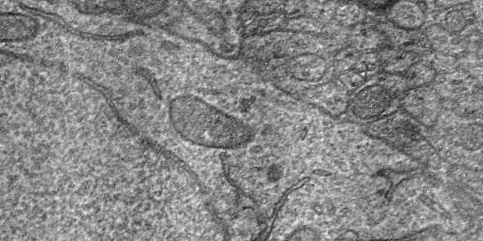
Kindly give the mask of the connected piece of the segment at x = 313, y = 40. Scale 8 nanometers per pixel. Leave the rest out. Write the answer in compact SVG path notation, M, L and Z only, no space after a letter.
M275 30L244 37L241 58L277 88L290 95L336 80L335 54L319 35L305 32Z

